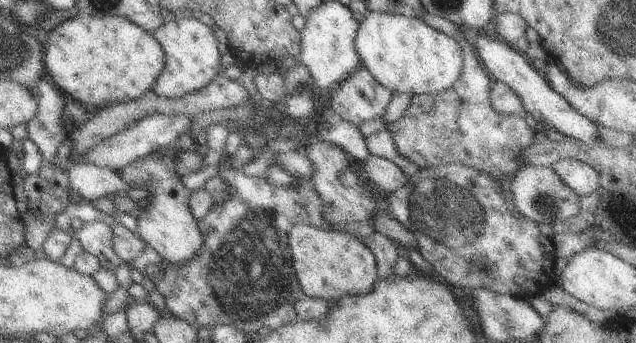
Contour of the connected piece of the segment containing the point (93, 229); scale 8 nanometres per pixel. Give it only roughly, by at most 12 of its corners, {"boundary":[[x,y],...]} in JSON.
{"boundary":[[102,220],[86,221],[70,233],[102,268],[116,274],[123,261],[114,234]]}

